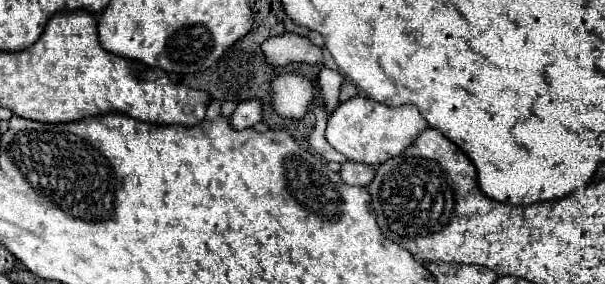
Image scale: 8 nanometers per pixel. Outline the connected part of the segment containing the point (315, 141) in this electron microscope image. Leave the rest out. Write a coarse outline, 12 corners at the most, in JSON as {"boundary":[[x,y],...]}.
{"boundary":[[314,104],[313,130],[307,134],[309,146],[325,160],[347,162],[343,154],[327,144],[325,129],[328,116]]}

